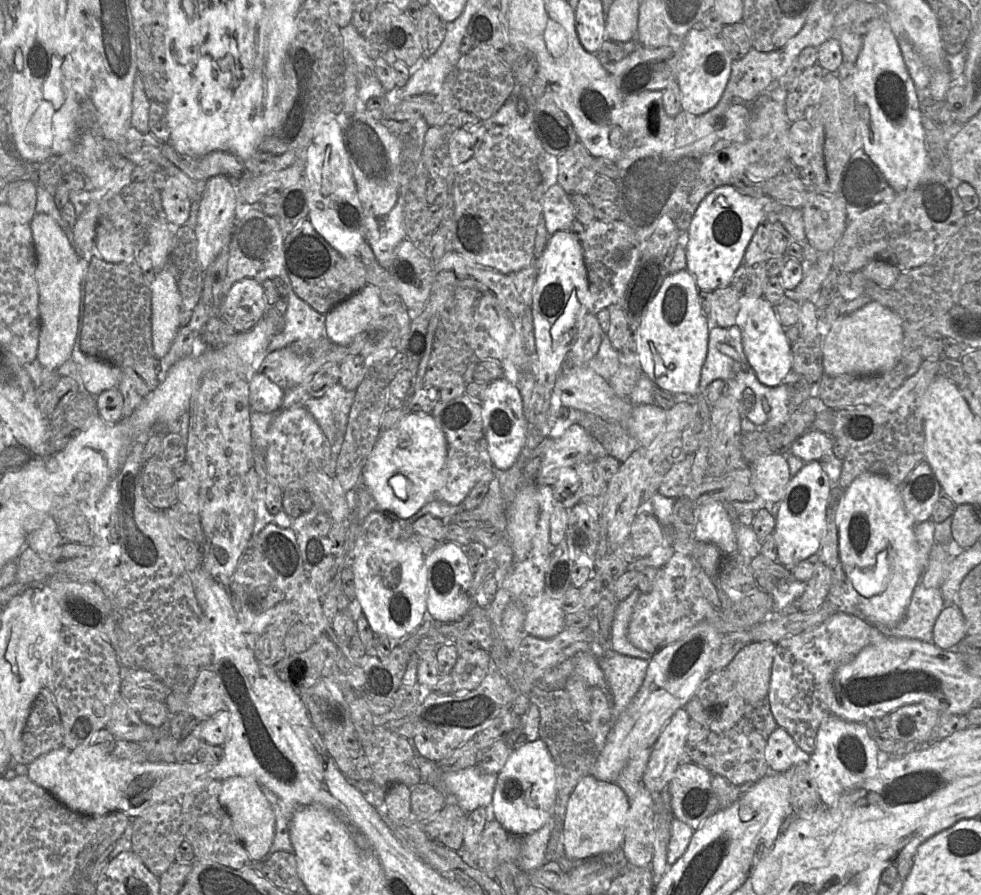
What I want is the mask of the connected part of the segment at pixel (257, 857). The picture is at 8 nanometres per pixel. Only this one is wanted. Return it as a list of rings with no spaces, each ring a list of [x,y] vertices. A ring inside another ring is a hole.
[[[230,777],[222,781],[219,802],[230,816],[234,831],[249,858],[256,863],[268,857],[275,835],[275,814],[261,786],[250,778]]]

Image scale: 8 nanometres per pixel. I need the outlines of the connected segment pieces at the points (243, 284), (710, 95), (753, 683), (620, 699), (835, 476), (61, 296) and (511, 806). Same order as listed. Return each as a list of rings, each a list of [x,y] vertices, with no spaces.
[[[245,278],[236,282],[224,297],[219,316],[236,333],[252,329],[268,311],[261,283]]]
[[[692,29],[683,40],[682,53],[677,66],[677,84],[681,94],[682,111],[702,115],[720,101],[731,76],[733,60],[720,36],[705,30]]]
[[[751,642],[742,648],[725,668],[728,678],[746,704],[767,700],[776,644]]]
[[[609,647],[604,649],[605,652],[598,657],[598,662],[610,689],[612,707],[617,719],[641,687],[649,660],[622,655]]]
[[[810,429],[799,436],[790,446],[789,453],[803,462],[817,462],[827,474],[830,481],[830,491],[840,478],[842,461],[833,458],[833,441],[827,434]]]
[[[36,213],[31,222],[35,248],[35,279],[39,294],[40,334],[37,359],[50,371],[57,371],[71,359],[78,334],[82,268],[62,227],[49,215]]]
[[[526,740],[512,749],[505,765],[496,776],[497,781],[492,799],[493,817],[510,833],[520,837],[526,836],[554,818],[555,762],[543,740]]]

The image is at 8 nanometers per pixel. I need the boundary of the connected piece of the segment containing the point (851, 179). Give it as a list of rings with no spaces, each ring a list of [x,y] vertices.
[[[861,148],[843,170],[838,195],[845,204],[847,220],[854,220],[869,208],[891,202],[897,192]]]

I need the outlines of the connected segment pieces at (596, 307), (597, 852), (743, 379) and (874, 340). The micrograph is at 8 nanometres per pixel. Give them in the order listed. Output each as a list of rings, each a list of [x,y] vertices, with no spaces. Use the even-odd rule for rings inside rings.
[[[595,219],[585,227],[581,244],[589,284],[588,312],[596,316],[599,311],[617,304],[625,294],[639,259],[639,242],[623,220],[603,222]]]
[[[583,777],[572,791],[563,821],[563,845],[568,859],[584,861],[618,851],[621,848],[629,801],[615,782]]]
[[[737,326],[714,327],[709,330],[707,356],[701,369],[699,394],[706,395],[708,386],[717,379],[725,381],[729,394],[736,400],[741,418],[746,418],[756,426],[762,426],[774,416],[780,416],[780,423],[790,417],[790,386],[781,384],[767,387],[761,384],[749,365],[742,345],[742,334]]]
[[[871,301],[852,314],[842,316],[823,338],[822,365],[827,376],[872,376],[891,371],[903,357],[903,327],[897,313]]]

